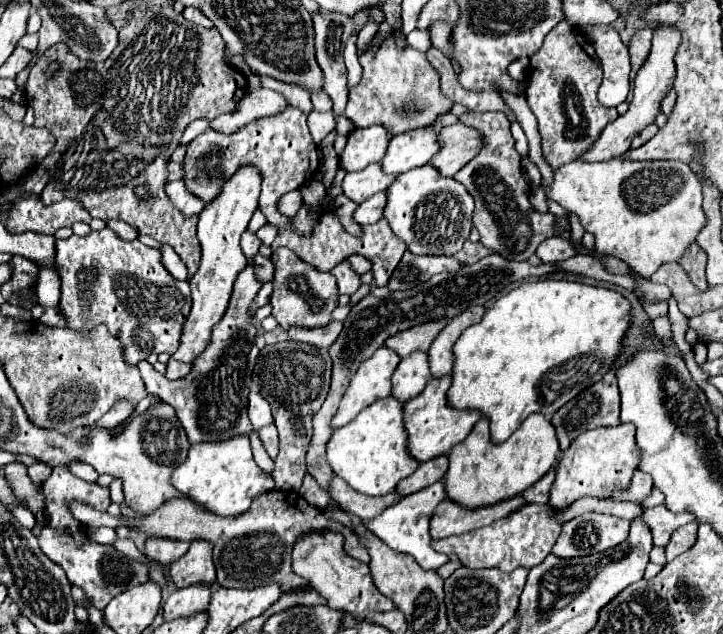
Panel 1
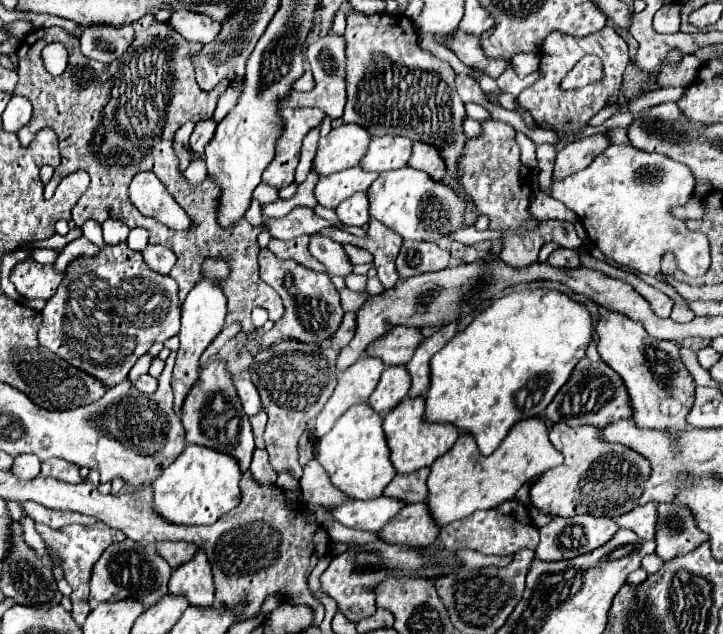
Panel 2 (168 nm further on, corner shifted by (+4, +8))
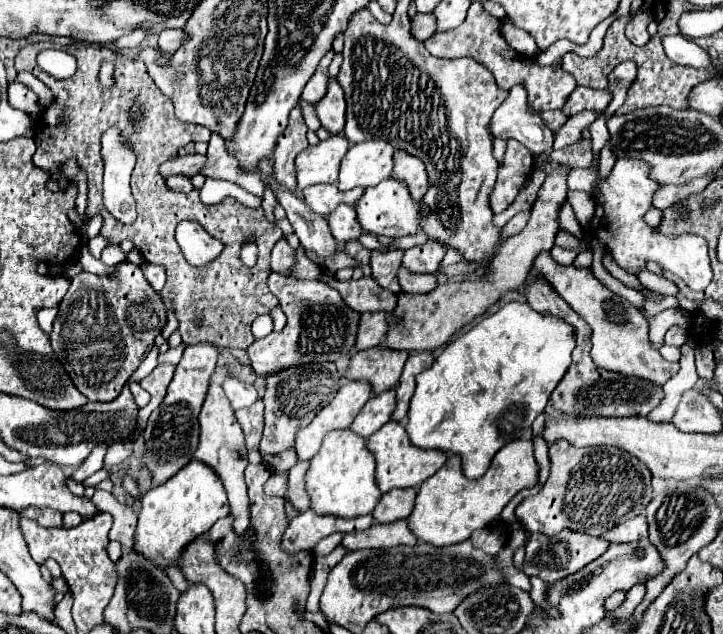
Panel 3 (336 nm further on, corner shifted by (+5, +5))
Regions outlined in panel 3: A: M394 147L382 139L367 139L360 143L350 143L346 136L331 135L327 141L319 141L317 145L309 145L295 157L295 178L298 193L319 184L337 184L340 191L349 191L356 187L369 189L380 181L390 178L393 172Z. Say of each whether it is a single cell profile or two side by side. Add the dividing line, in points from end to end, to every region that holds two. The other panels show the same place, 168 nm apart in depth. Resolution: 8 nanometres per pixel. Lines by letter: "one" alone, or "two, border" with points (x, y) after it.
A: two, border (351, 143), (341, 158), (337, 172), (337, 183)

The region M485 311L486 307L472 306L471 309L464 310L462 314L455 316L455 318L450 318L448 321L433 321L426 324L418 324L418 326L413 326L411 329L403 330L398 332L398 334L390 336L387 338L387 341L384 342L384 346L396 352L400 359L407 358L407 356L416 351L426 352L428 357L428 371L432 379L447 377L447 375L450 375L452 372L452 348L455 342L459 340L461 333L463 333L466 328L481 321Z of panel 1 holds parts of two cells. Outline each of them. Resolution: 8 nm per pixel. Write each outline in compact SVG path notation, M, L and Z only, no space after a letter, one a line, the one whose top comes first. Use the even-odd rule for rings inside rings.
M472 306L471 309L464 310L459 316L450 318L447 325L439 332L435 341L427 352L428 371L432 379L447 377L452 372L453 353L452 348L459 340L461 333L466 328L481 321L486 311L486 307Z
M433 321L418 324L411 329L403 330L387 338L384 346L396 352L400 359L407 358L416 351L428 352L431 343L435 341L439 332L443 330L448 321Z

